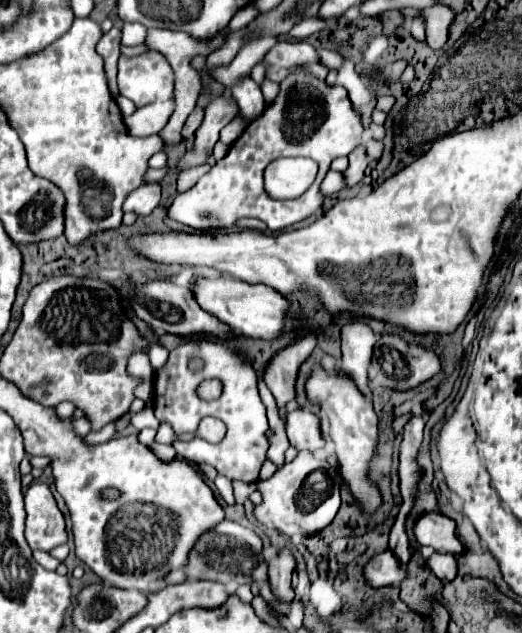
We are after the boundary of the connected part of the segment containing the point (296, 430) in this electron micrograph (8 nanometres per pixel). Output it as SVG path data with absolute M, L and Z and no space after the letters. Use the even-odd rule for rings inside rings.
M305 409L287 413L287 437L297 451L317 451L325 447L325 437L321 435L321 419Z

